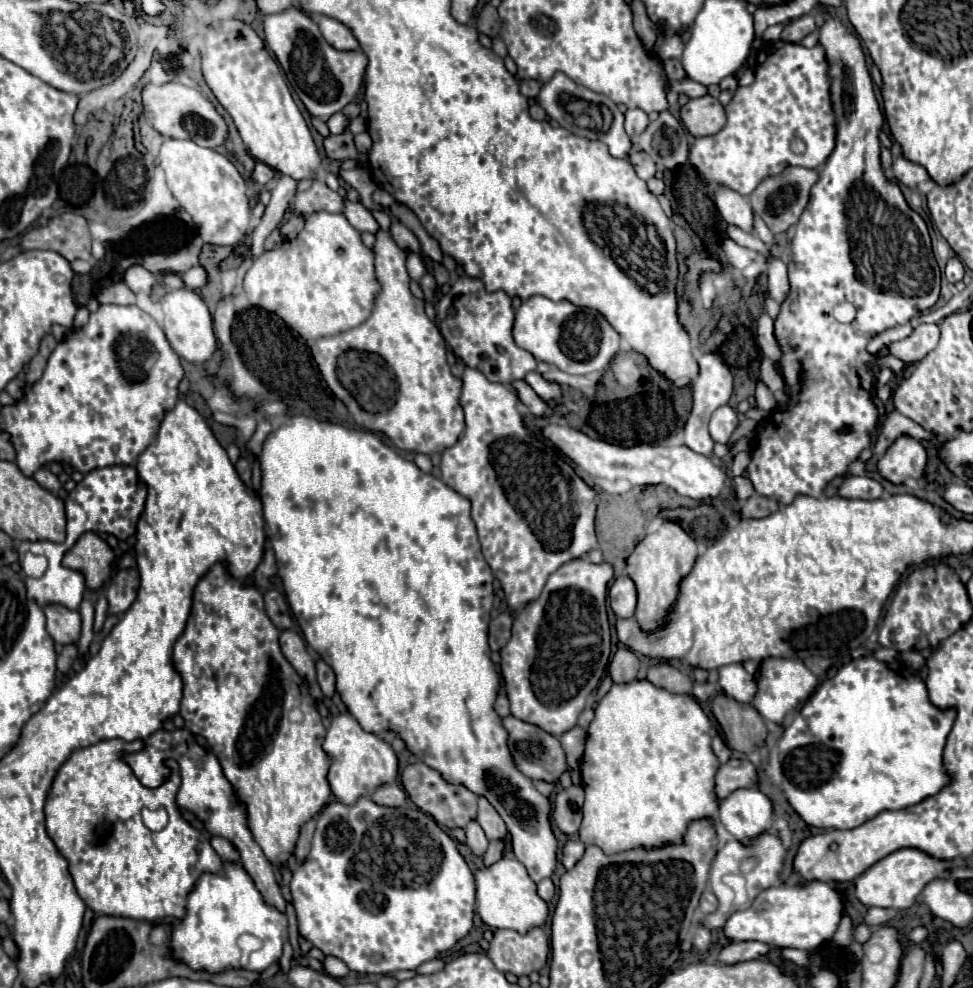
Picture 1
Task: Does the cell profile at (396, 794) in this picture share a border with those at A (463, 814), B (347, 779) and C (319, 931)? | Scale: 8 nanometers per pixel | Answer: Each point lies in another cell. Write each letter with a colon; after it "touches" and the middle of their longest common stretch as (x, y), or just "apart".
A: touches (403, 788)
B: touches (382, 785)
C: touches (386, 805)

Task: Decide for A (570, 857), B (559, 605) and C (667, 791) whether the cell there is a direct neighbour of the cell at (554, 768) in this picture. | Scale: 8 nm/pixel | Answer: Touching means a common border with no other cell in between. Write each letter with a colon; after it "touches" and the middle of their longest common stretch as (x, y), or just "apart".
A: apart
B: touches (535, 725)
C: apart

